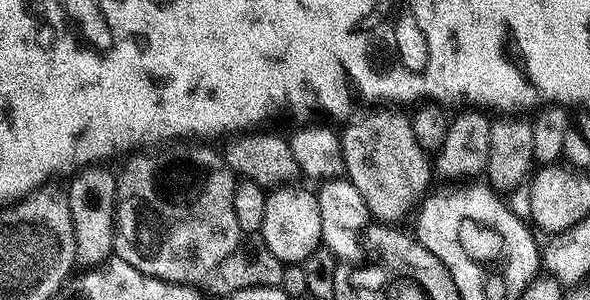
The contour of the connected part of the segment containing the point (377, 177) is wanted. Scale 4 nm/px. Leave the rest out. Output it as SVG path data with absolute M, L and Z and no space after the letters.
M376 109L380 110L372 110L361 118L353 117L340 134L344 174L358 188L362 200L366 200L369 215L377 223L396 224L429 193L434 166L418 140L414 140L411 117L400 111L403 109Z

